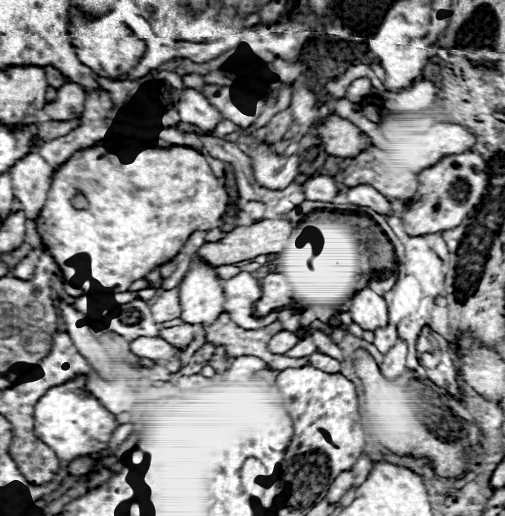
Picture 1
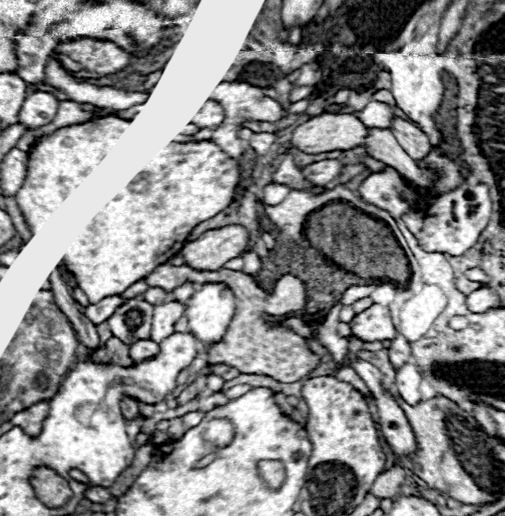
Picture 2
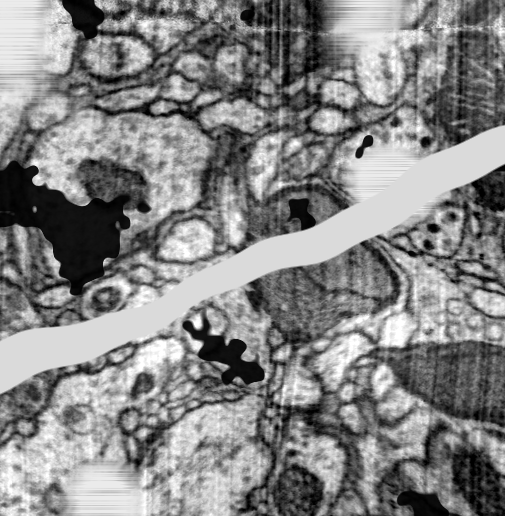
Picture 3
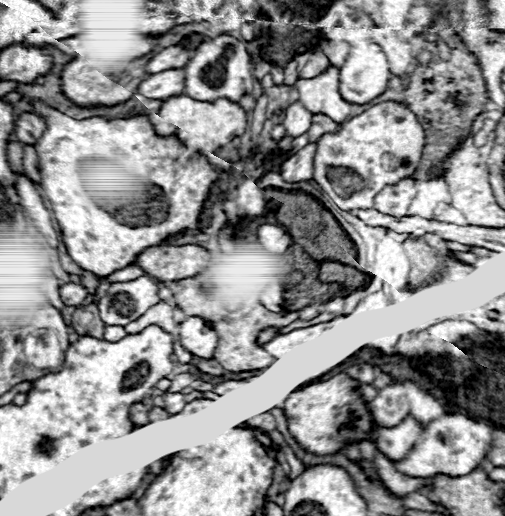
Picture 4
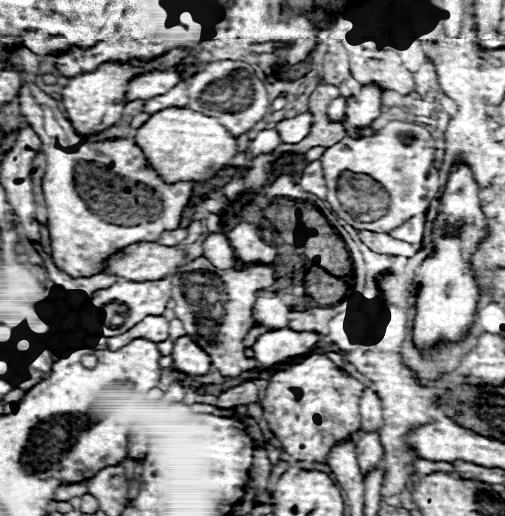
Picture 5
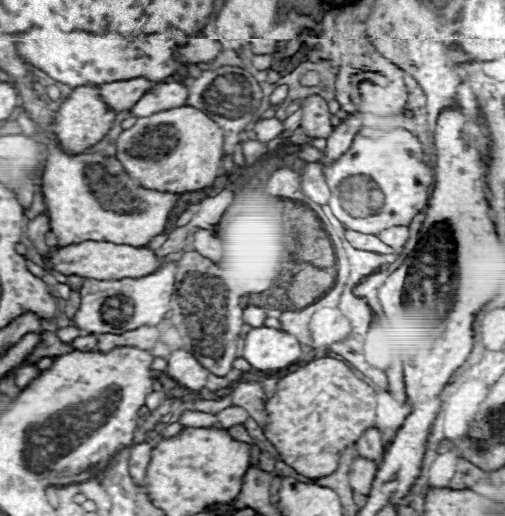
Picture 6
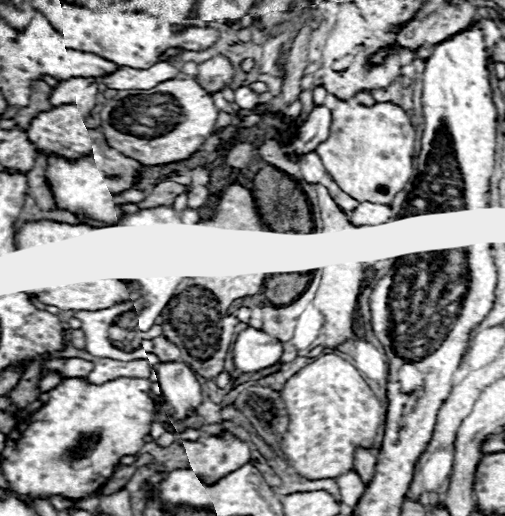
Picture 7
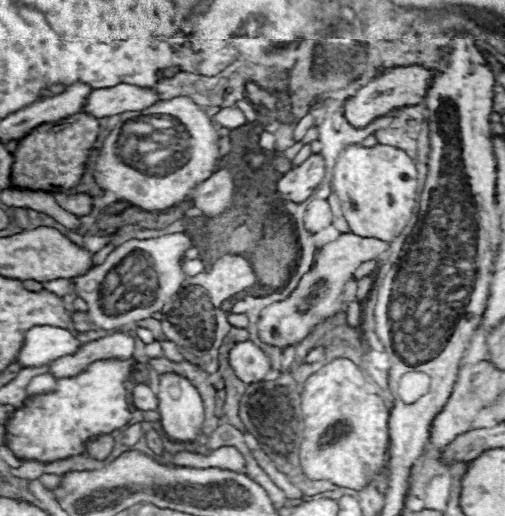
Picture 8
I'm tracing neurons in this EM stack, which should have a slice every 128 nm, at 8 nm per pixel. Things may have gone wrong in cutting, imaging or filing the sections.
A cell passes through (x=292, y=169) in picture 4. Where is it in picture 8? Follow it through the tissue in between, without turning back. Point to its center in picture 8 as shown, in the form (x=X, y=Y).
(x=318, y=216)

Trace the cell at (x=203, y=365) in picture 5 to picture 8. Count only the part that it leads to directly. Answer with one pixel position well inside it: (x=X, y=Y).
(x=182, y=411)

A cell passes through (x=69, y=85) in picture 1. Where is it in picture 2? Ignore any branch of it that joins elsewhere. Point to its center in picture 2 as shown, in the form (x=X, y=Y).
(x=40, y=107)

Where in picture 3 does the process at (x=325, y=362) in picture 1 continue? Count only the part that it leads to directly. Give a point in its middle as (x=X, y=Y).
(x=350, y=412)

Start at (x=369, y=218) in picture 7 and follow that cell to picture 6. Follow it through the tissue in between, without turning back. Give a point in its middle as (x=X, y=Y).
(x=397, y=237)

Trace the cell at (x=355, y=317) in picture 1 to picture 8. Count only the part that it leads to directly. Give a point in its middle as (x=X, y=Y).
(x=249, y=364)

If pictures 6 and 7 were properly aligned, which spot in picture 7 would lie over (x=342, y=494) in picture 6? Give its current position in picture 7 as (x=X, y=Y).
(x=338, y=491)

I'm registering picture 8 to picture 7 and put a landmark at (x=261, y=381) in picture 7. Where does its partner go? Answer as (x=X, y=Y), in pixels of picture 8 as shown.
(x=265, y=382)

